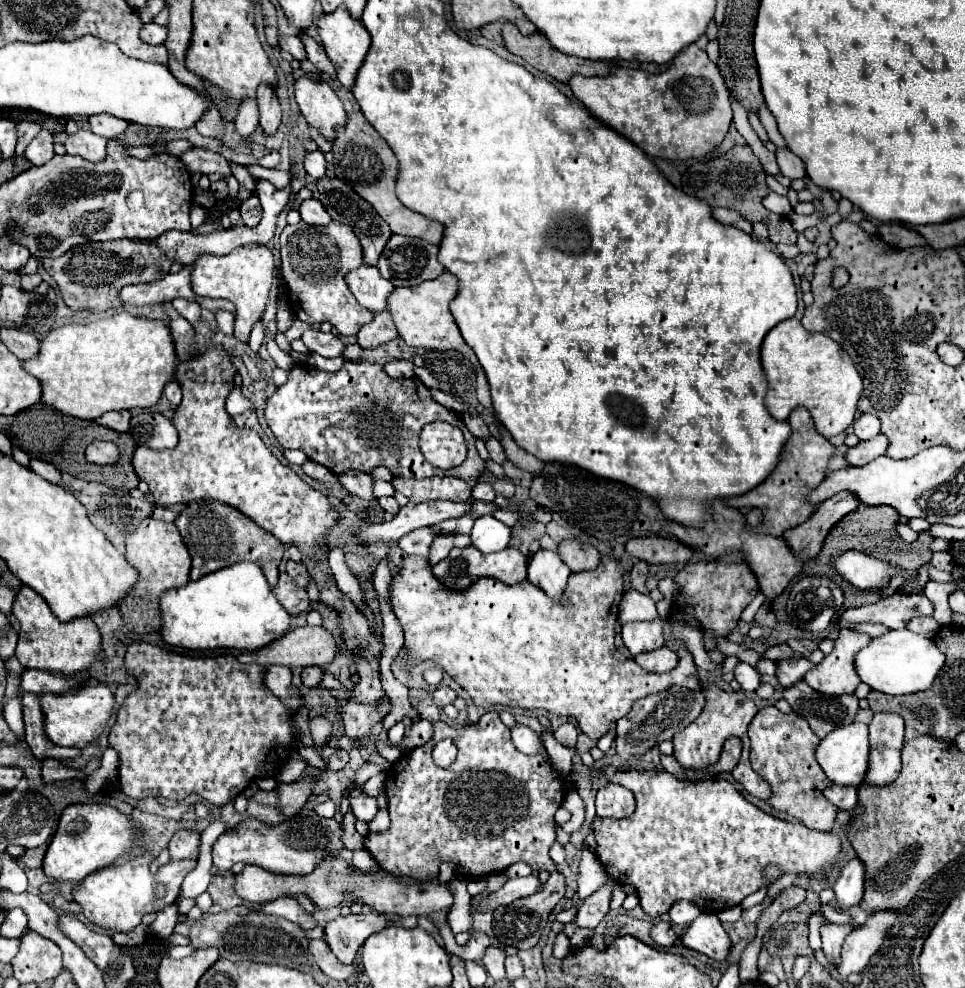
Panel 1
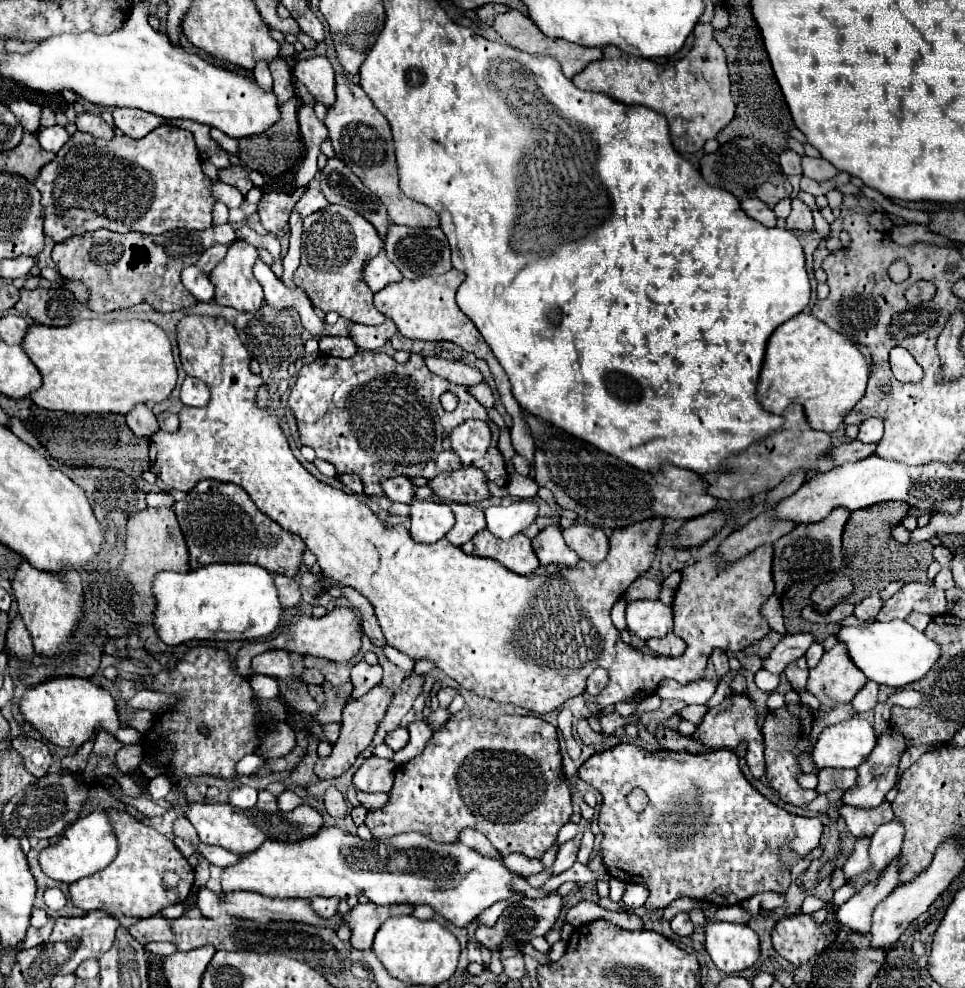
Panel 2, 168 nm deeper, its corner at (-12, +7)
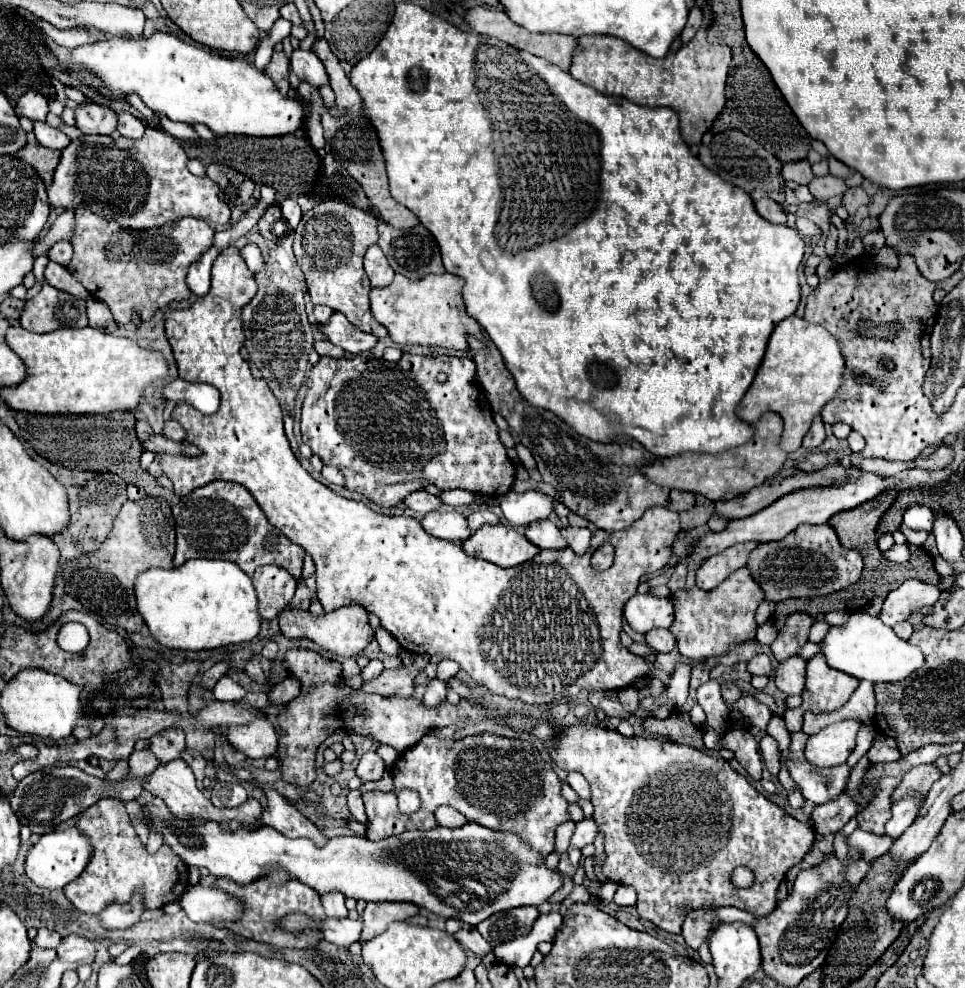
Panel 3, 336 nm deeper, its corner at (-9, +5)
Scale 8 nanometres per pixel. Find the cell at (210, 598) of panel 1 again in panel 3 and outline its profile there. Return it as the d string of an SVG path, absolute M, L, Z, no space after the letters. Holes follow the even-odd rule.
M197 558L173 570L147 570L135 582L135 598L151 636L167 648L211 650L253 640L261 630L253 580L225 560Z

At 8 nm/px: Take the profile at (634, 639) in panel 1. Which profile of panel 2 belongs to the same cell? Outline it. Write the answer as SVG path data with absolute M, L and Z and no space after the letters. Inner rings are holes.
M636 600L626 604L628 630L642 640L662 638L672 632L672 608L660 600Z

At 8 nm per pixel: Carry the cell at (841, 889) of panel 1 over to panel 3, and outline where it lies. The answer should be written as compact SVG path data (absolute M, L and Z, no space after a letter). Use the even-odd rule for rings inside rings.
M913 794L913 798L903 798L901 802L895 802L891 812L891 820L885 824L885 836L889 836L891 840L897 840L917 818L917 810L919 810L919 796Z

